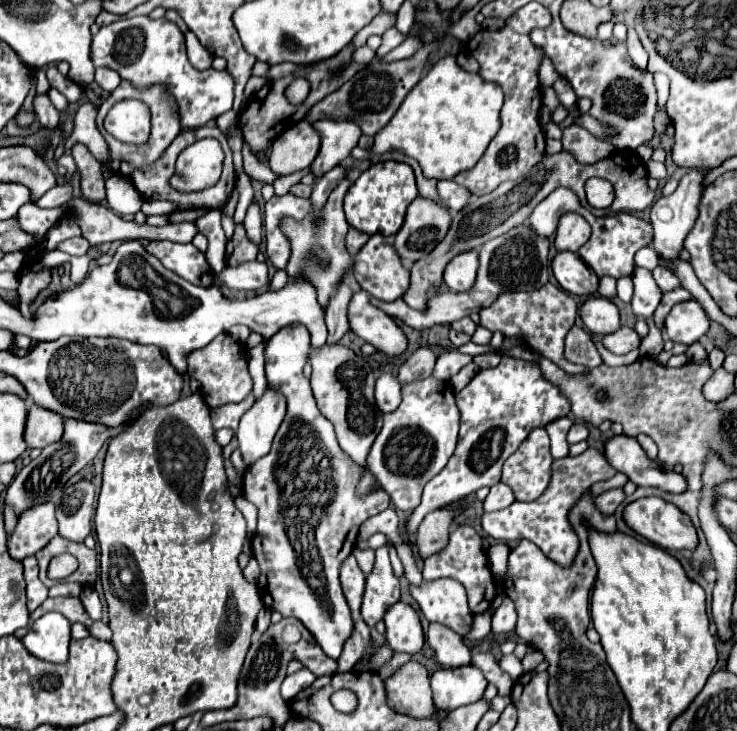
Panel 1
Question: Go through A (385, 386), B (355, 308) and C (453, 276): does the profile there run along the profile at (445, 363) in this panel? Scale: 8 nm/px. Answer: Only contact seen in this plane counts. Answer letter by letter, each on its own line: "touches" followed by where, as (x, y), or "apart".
A: apart
B: apart
C: apart

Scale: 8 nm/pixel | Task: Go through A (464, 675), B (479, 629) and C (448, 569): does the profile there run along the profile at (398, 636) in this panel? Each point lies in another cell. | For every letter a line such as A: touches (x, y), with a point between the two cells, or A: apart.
A: apart
B: apart
C: apart

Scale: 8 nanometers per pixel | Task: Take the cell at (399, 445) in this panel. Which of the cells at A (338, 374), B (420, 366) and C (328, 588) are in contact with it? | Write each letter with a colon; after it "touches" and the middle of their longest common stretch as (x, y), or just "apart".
A: touches (374, 439)
B: touches (417, 380)
C: touches (385, 491)

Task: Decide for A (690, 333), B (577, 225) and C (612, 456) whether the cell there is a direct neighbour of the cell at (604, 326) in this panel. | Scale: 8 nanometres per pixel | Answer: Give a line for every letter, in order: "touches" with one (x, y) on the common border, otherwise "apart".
A: apart
B: apart
C: apart

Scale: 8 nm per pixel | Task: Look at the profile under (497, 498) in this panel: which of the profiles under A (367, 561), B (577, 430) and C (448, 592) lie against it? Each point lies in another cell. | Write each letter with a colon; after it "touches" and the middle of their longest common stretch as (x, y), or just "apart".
A: apart
B: apart
C: apart

